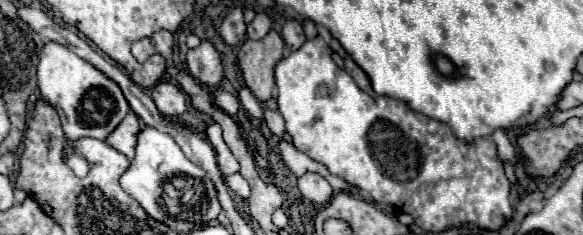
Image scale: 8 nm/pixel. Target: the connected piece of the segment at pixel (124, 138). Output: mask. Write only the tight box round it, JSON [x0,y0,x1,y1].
[105,112,139,160]

